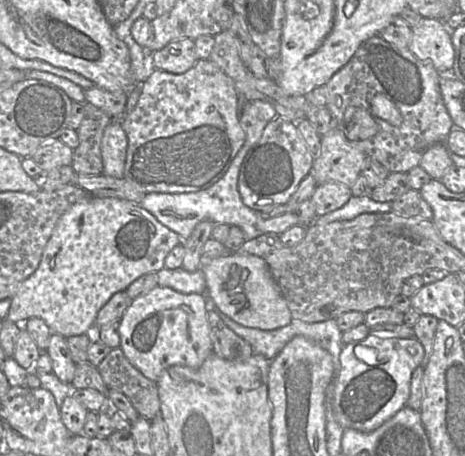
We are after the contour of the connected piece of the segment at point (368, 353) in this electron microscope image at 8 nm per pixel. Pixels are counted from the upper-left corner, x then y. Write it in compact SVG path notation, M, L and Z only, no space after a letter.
M368 335L365 339L344 344L340 353L340 366L333 382L333 411L344 429L369 433L379 428L407 405L414 370L424 360L424 347L416 338L392 338Z

